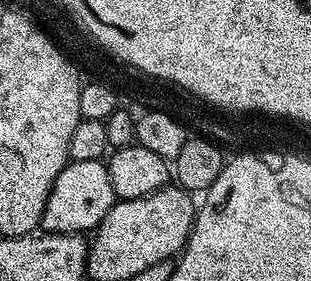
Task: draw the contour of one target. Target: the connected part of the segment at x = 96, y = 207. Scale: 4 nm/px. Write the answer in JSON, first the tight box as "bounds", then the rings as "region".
{"bounds":[42,159,116,235],"region":[[[103,159],[68,162],[67,166],[61,169],[57,181],[53,181],[53,189],[45,205],[42,230],[52,235],[94,232],[105,217],[105,213],[109,213],[109,209],[116,202],[113,181],[109,177],[107,165]]]}

